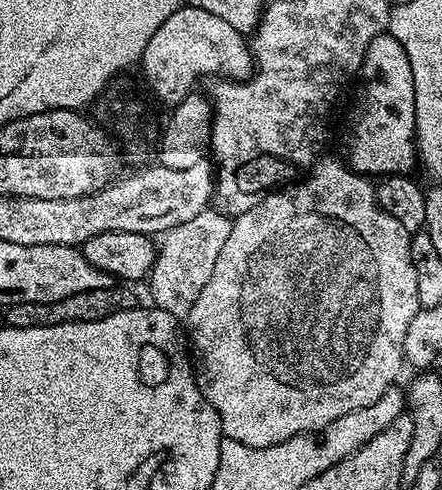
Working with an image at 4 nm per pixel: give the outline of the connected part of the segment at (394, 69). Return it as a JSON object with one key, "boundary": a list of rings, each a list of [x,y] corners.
{"boundary":[[[384,32],[379,34],[369,44],[369,52],[365,52],[361,79],[363,78],[363,87],[359,90],[359,95],[355,98],[355,107],[351,110],[351,135],[347,138],[347,155],[345,161],[352,170],[364,176],[390,176],[392,174],[407,174],[411,172],[414,166],[417,166],[417,147],[415,144],[415,93],[413,92],[413,68],[409,68],[409,56],[405,56],[405,48],[394,38],[391,33]]]}

